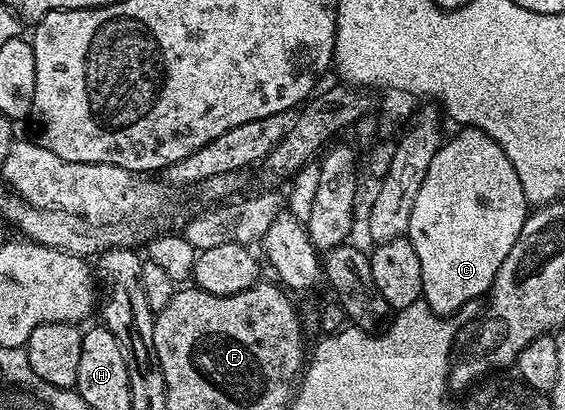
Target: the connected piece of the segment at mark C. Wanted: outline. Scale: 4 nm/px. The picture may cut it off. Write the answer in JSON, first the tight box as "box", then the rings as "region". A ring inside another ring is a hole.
{"box":[406,126,530,317],"region":[[[464,126],[459,131],[457,136],[452,136],[449,140],[447,137],[434,154],[434,162],[430,162],[430,170],[426,170],[426,178],[422,178],[418,198],[414,198],[414,210],[410,210],[410,226],[406,233],[406,239],[414,246],[414,254],[418,254],[418,262],[422,265],[422,290],[424,291],[422,299],[431,312],[436,313],[437,316],[447,317],[456,314],[452,312],[458,311],[463,304],[468,304],[479,296],[481,299],[492,287],[502,262],[506,262],[506,254],[510,254],[514,242],[520,237],[520,231],[530,211],[528,199],[522,190],[522,182],[518,182],[518,173],[514,171],[514,166],[510,166],[510,158],[506,158],[506,150],[502,150],[502,146],[498,146],[498,142],[494,142],[494,138],[487,136],[481,128]]]}

